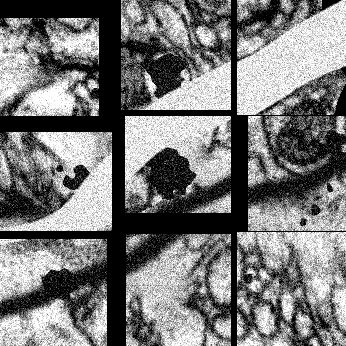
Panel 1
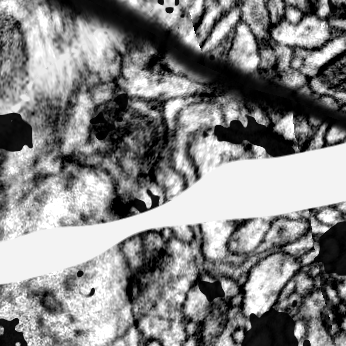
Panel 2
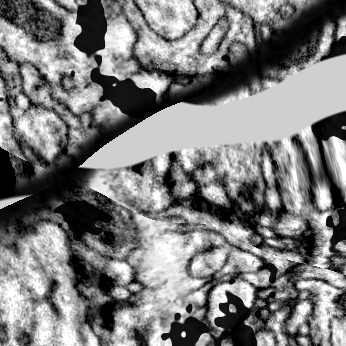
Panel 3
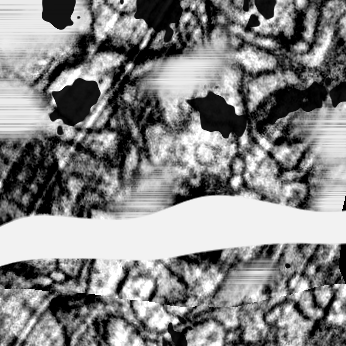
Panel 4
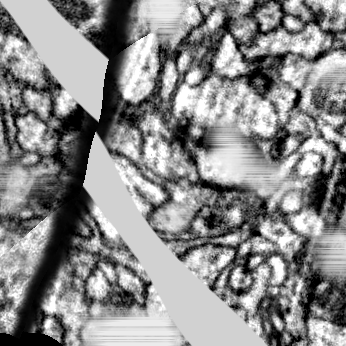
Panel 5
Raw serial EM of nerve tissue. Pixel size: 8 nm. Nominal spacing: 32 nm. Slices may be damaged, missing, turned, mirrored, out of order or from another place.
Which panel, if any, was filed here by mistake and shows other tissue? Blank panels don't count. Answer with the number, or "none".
none

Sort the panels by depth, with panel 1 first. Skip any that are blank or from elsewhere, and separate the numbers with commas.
1, 4, 3, 2, 5

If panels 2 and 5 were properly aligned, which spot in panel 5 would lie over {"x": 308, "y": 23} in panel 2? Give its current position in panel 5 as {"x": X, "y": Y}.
{"x": 311, "y": 32}

